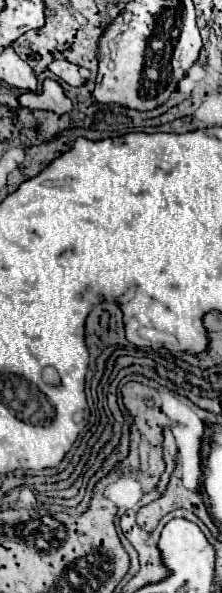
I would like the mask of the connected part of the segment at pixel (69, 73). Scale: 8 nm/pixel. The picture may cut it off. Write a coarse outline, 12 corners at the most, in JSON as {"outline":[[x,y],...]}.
{"outline":[[53,61],[48,69],[69,85],[81,85],[77,65]]}

